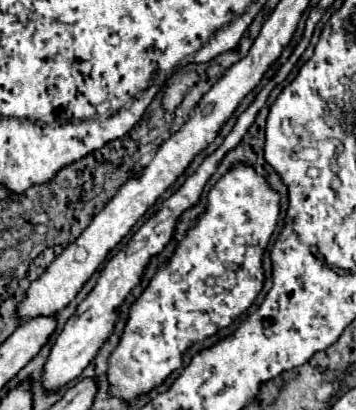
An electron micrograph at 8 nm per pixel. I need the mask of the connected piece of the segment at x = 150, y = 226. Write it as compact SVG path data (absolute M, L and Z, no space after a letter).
M312 18L308 20L306 30L304 30L298 46L296 46L294 52L290 54L288 62L280 66L280 70L274 74L274 78L270 78L270 80L264 84L264 88L258 92L258 96L254 98L254 102L238 116L234 128L232 128L230 134L224 138L224 142L222 142L210 156L206 156L206 158L202 160L202 164L198 166L198 172L194 172L194 174L160 206L160 210L158 210L154 216L150 216L150 218L138 228L138 232L128 240L128 244L104 266L104 270L100 272L100 278L98 278L96 286L94 286L92 292L78 304L76 312L70 316L70 320L66 322L66 326L62 328L62 332L58 334L54 346L50 348L50 356L48 356L48 360L46 360L44 368L42 368L42 388L44 388L48 394L54 394L54 392L58 392L62 386L66 386L66 384L70 384L72 380L76 380L76 378L82 374L82 370L90 364L90 360L96 356L96 352L100 350L100 346L104 344L104 340L106 340L106 338L110 336L110 332L114 330L114 324L116 324L116 320L118 320L118 314L116 314L118 306L124 302L124 298L128 296L128 292L140 282L142 272L144 272L148 260L150 260L154 254L158 254L158 252L170 242L172 230L174 230L174 224L176 224L176 218L180 216L180 212L184 212L186 208L190 208L190 206L194 206L194 204L198 202L198 198L200 198L200 194L202 194L202 188L204 188L204 184L208 182L208 178L216 172L218 162L224 158L224 154L226 154L228 150L232 150L232 148L238 146L238 142L242 140L242 136L244 136L246 130L250 128L250 124L256 120L256 114L258 114L258 110L264 106L270 90L288 76L288 72L294 68L294 64L298 62L298 58L300 58L302 52L306 50L308 42L310 42L310 38L312 38L312 30L314 30L314 24L312 24L312 22L318 22L318 20L312 20Z

